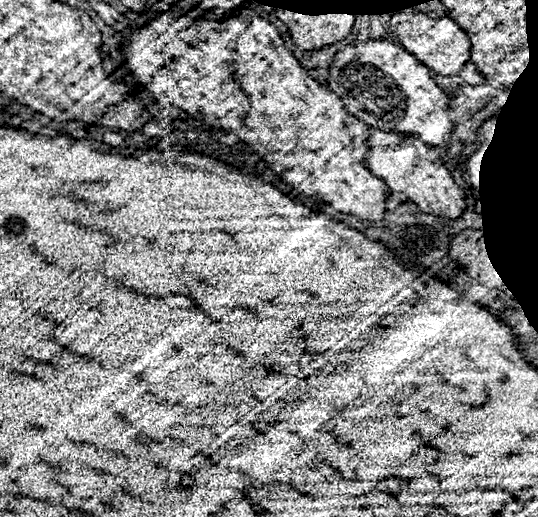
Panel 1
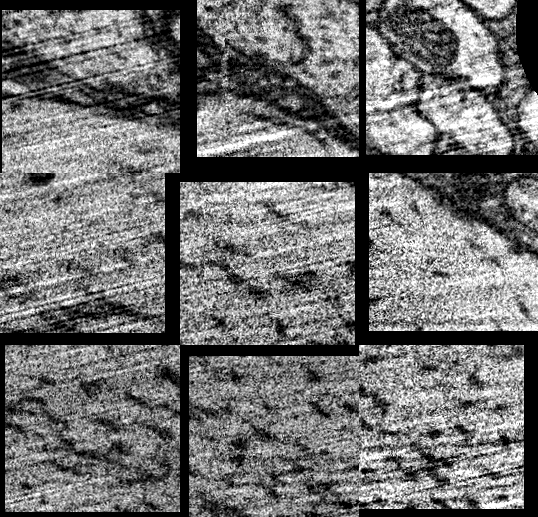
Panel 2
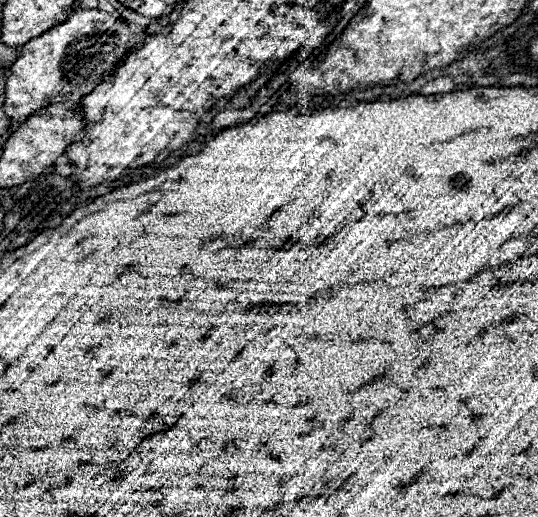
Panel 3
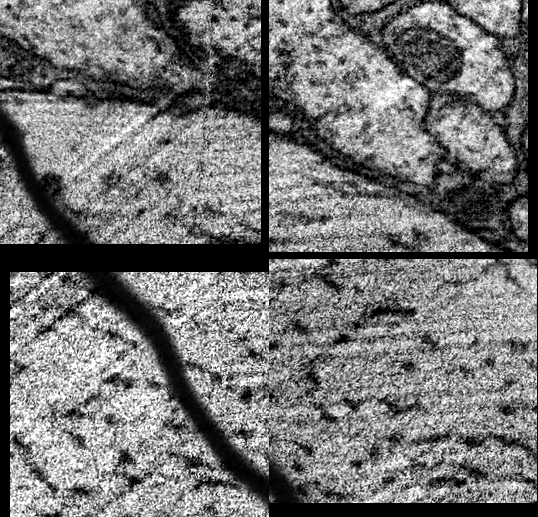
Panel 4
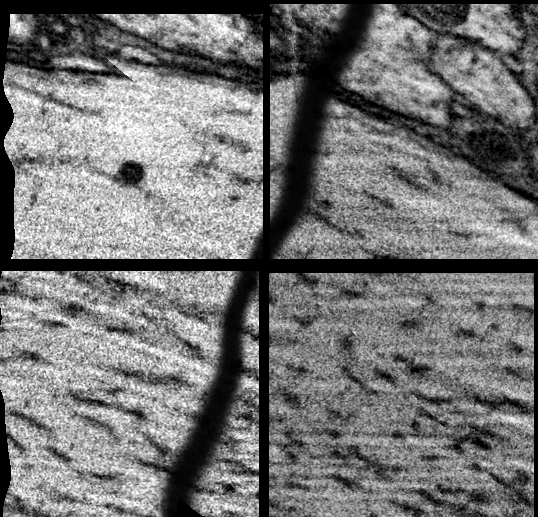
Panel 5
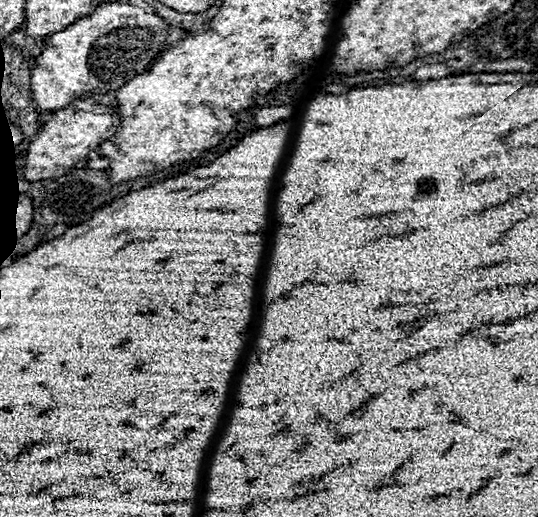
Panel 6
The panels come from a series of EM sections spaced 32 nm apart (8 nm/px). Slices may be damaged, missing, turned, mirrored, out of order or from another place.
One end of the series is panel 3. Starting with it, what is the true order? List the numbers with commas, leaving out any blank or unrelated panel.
3, 6, 4, 5, 2, 1

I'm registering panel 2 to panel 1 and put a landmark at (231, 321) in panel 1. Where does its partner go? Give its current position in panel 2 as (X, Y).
(267, 291)

